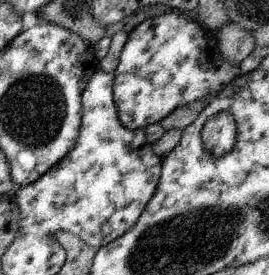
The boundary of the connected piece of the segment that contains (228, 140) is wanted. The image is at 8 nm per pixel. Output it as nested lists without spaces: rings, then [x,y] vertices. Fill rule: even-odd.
[[[222,110],[207,118],[201,130],[201,141],[206,152],[223,158],[233,150],[237,142],[237,133],[234,114],[230,110]]]

